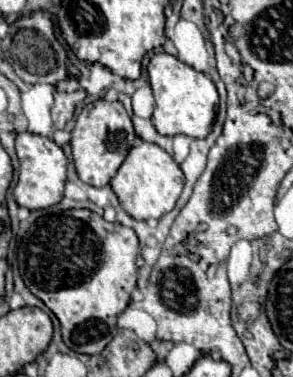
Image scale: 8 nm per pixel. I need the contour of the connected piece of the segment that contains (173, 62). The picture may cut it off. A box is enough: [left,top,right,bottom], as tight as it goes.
[148,52,218,138]

